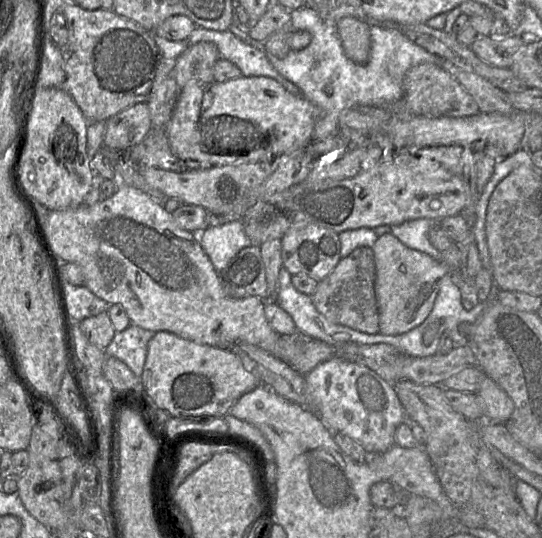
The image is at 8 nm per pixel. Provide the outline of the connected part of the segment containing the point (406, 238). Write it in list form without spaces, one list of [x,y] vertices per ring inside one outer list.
[[[420,218],[409,220],[399,225],[390,226],[390,232],[407,247],[423,252],[434,260],[442,262],[441,252],[429,241],[430,229],[439,220]]]

